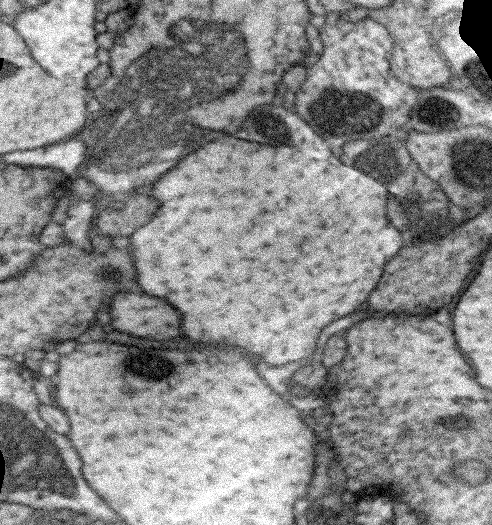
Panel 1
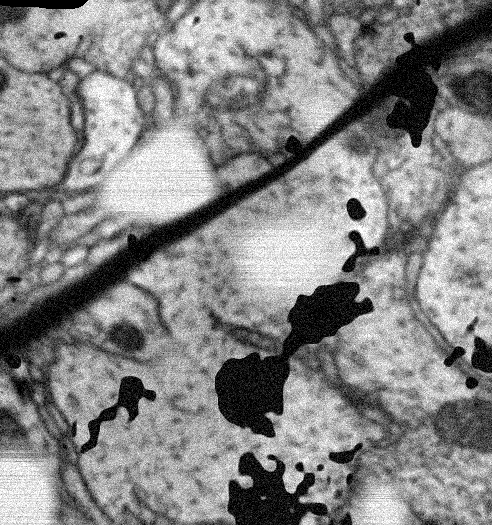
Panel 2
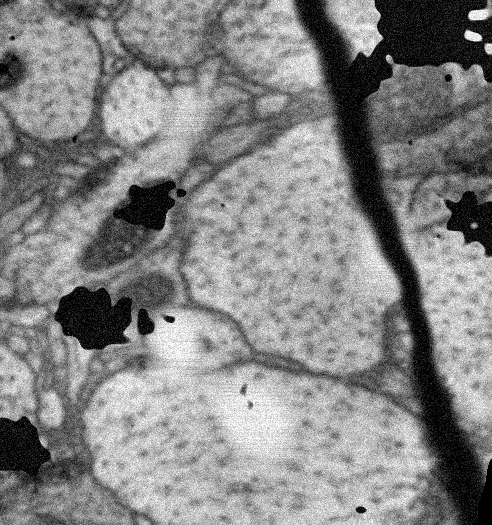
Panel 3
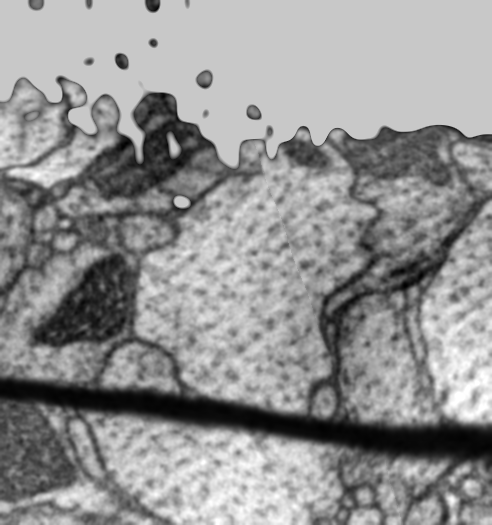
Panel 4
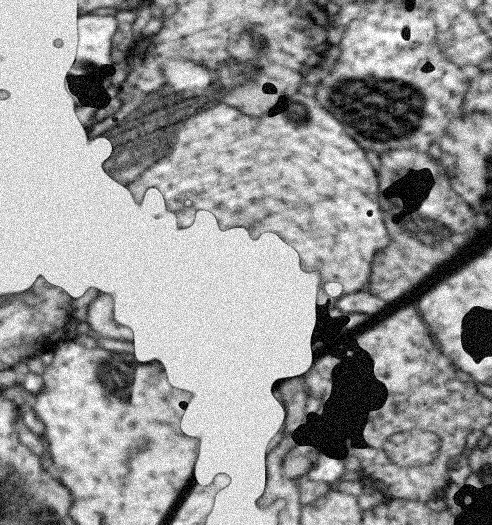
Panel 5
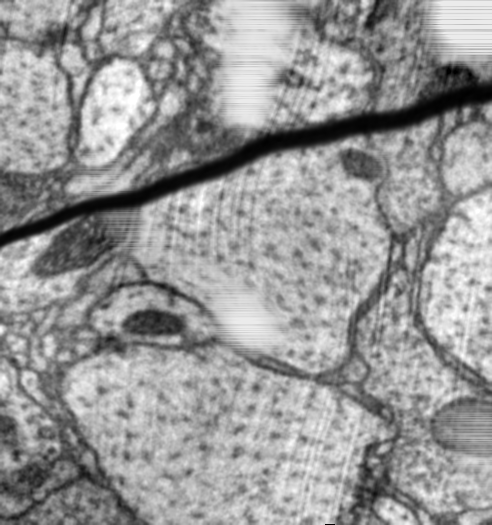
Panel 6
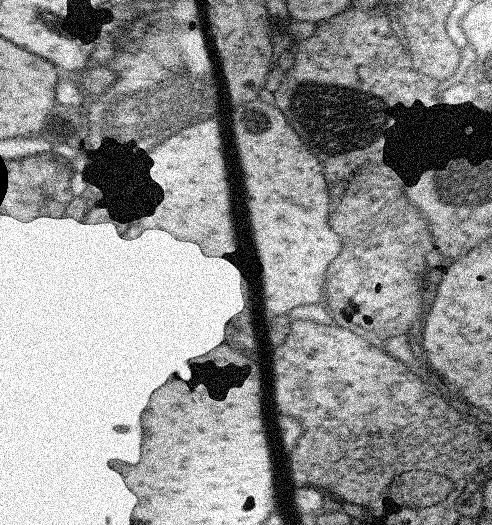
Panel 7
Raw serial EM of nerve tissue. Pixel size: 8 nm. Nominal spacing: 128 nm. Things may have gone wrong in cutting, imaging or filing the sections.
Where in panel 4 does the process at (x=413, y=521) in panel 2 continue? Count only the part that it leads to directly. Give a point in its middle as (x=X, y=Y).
(x=364, y=523)

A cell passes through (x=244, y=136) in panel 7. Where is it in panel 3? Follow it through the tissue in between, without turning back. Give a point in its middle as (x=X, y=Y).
(x=325, y=237)

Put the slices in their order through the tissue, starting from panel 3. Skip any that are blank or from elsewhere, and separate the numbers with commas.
3, 6, 2, 4, 1, 5, 7

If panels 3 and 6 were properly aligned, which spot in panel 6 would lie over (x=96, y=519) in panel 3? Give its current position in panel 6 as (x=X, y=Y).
(x=114, y=521)

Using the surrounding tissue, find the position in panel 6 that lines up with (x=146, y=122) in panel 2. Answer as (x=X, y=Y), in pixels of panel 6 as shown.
(x=142, y=101)

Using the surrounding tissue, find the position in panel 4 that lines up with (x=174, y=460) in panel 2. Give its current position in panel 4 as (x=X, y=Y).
(x=189, y=467)

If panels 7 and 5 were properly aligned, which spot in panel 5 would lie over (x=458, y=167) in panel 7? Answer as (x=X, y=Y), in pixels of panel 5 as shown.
(x=491, y=185)

